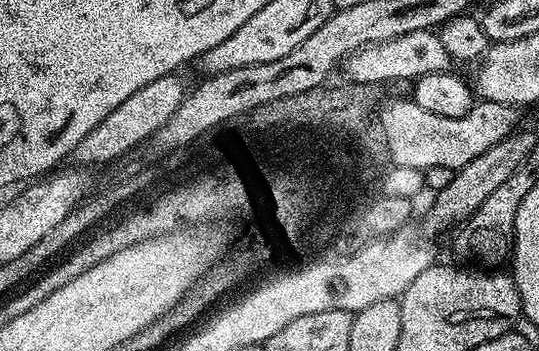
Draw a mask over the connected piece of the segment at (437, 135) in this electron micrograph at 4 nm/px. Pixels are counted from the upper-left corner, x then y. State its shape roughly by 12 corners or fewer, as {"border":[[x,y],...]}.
{"border":[[481,99],[458,118],[392,104],[376,124],[389,165],[457,170],[517,127]]}

